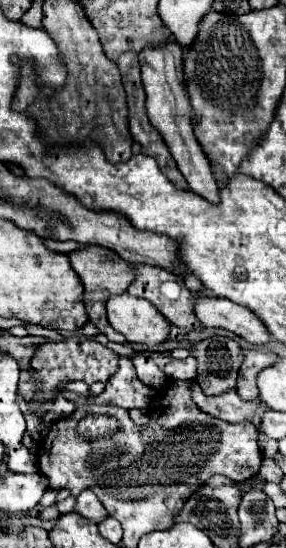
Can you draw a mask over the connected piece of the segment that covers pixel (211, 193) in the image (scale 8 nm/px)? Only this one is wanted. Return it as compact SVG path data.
M179 43L171 45L155 45L155 47L145 47L139 53L139 65L141 65L141 77L147 93L147 115L151 125L161 133L163 141L167 143L179 171L187 179L189 187L205 197L211 203L219 201L217 193L217 181L213 177L211 165L201 151L201 145L197 143L193 129L191 129L191 105L187 91L183 87L183 61L181 61L181 47Z

